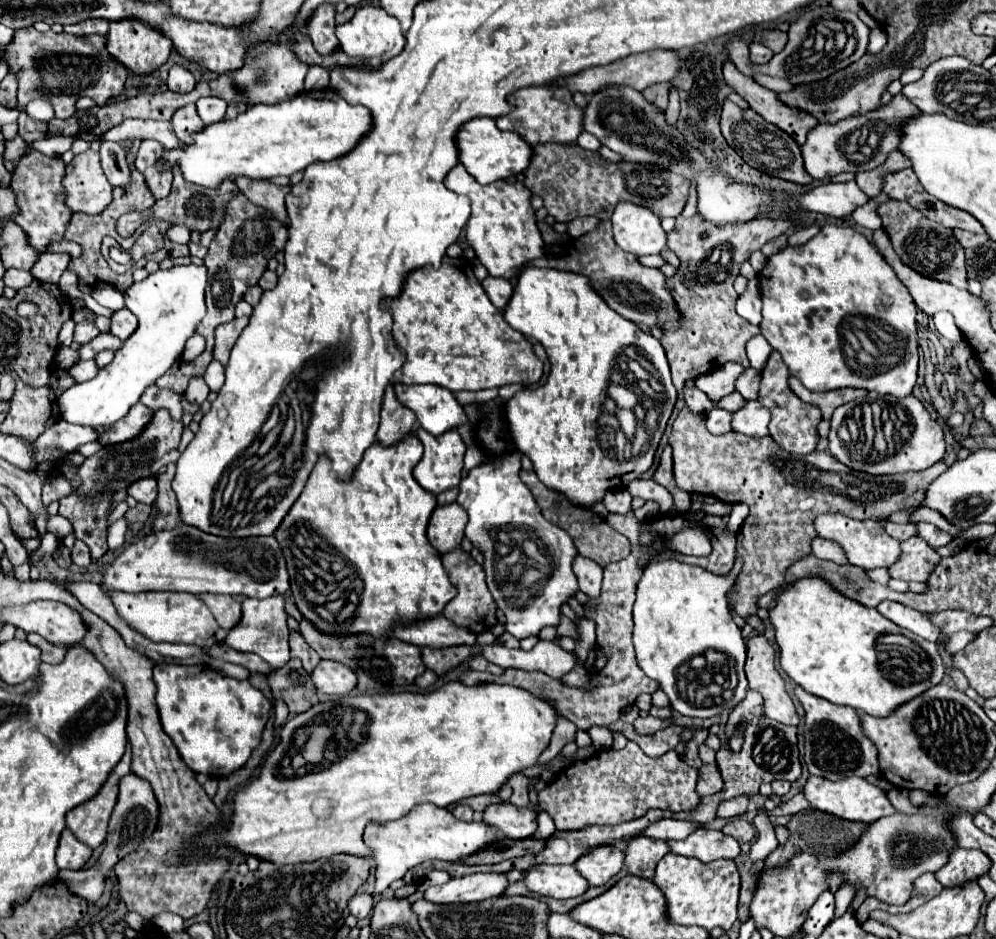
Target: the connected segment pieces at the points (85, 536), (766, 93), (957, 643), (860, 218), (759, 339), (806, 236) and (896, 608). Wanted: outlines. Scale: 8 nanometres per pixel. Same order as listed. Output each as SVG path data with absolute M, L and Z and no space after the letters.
M73 493L63 497L59 503L59 515L73 523L75 537L89 545L93 561L103 557L107 553L107 509L111 495L105 495L101 501L87 503Z
M731 61L723 63L723 77L725 83L733 87L735 93L739 93L755 113L787 131L799 145L803 145L807 133L817 127L817 119L813 115L807 115L807 111L799 111L795 107L787 107L775 91L765 89L755 79L739 73Z
M965 631L947 637L947 641L945 641L945 653L947 655L953 655L953 653L961 651L973 637L975 637L975 633L965 633Z
M881 193L881 195L869 199L867 205L857 207L857 209L853 211L855 223L861 225L861 227L867 227L867 229L871 229L871 231L879 229L879 227L881 227L881 217L879 217L879 213L877 213L877 207L879 207L883 201L887 201L887 195Z
M755 335L747 343L747 357L749 357L753 369L763 369L769 353L771 353L771 345L767 343L767 339L763 339L763 335Z
M815 225L797 231L797 233L791 235L791 245L803 245L803 243L807 243L811 237L815 237L815 233L819 233L819 227L815 227Z
M881 601L877 605L877 611L881 615L885 615L887 619L891 619L893 623L897 623L899 627L905 627L909 631L913 631L915 635L927 639L927 641L937 641L939 639L939 629L919 611L915 609L909 609L901 603L895 603L895 601Z

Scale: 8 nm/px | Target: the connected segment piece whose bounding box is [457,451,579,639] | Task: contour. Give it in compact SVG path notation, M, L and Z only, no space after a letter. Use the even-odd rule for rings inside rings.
M519 451L471 469L459 483L457 503L469 515L465 537L485 557L487 587L507 617L505 629L513 637L523 639L537 635L545 625L557 625L561 603L575 595L579 587L571 571L573 557L577 555L573 540L543 517L535 497L519 479L519 469Z

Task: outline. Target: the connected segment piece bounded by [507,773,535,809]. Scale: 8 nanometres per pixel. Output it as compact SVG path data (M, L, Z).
M515 773L515 775L511 775L511 779L509 779L507 783L509 783L511 789L513 789L513 795L511 795L509 803L519 805L519 807L527 807L527 809L535 809L533 803L529 801L529 781L527 781L525 775Z

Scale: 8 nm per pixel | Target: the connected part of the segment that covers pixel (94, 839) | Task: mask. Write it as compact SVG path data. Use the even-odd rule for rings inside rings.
M127 741L127 751L123 753L123 759L115 765L115 769L111 771L111 775L107 777L107 781L103 783L99 793L93 799L89 799L87 803L81 803L79 807L71 809L65 817L65 823L71 829L71 833L81 843L89 845L91 849L95 849L99 843L105 841L107 823L109 823L111 811L117 801L117 783L123 775L129 773L129 767L131 767L129 745L131 743Z

